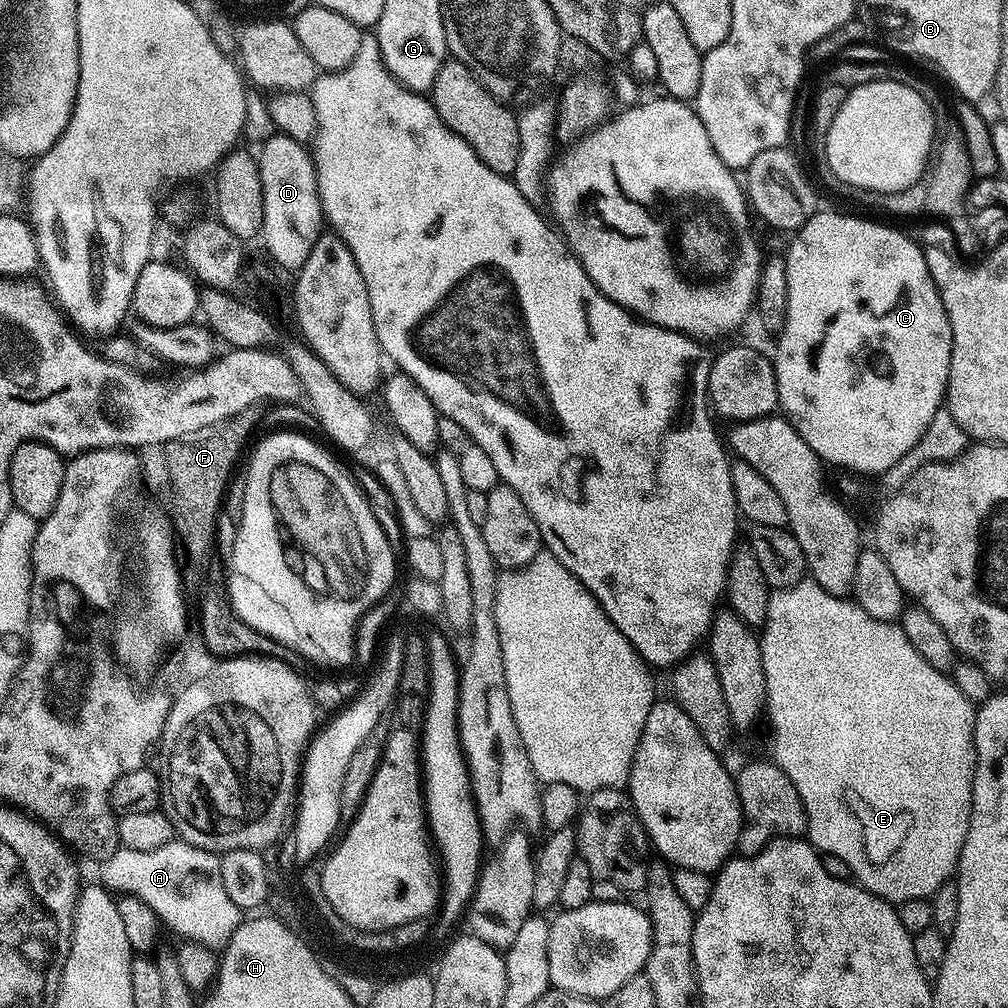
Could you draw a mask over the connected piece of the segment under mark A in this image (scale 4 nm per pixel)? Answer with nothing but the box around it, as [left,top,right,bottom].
[99,838,242,950]

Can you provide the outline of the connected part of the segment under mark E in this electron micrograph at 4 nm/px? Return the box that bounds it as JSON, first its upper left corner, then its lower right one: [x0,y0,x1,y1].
[760,582,976,906]

